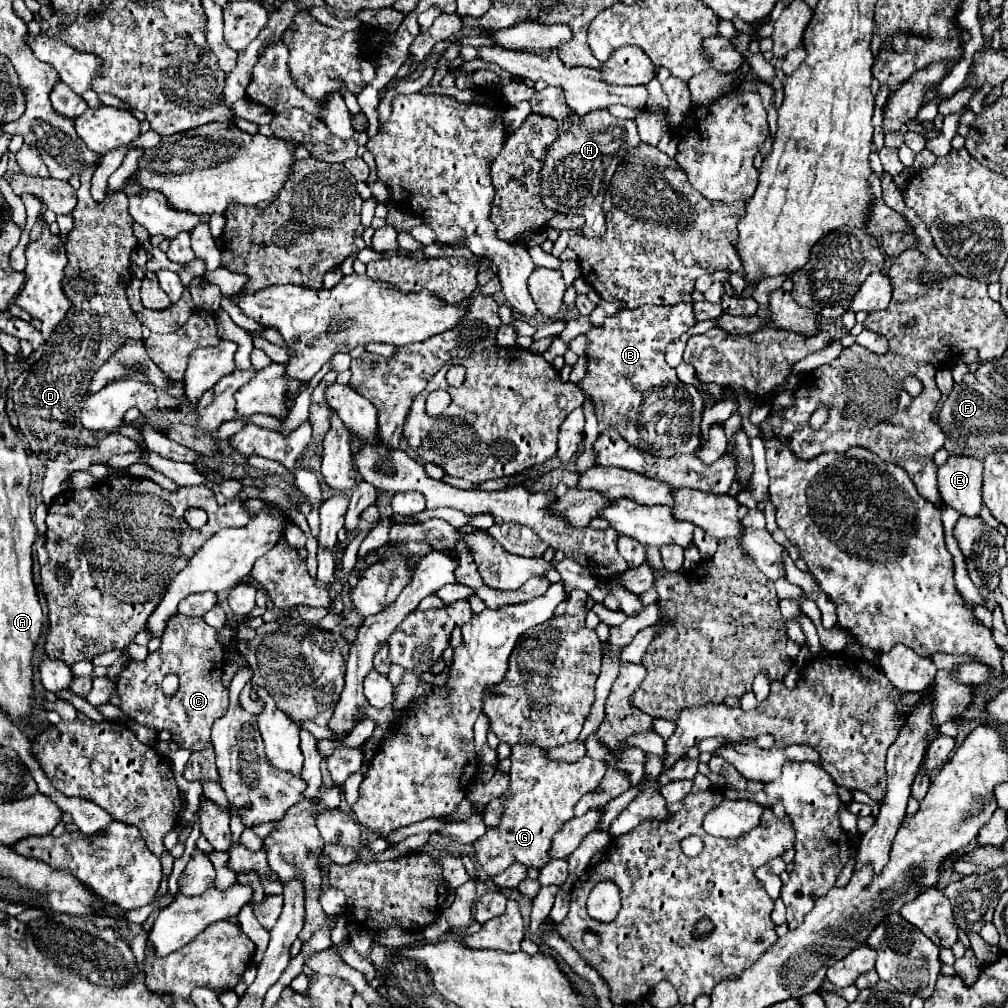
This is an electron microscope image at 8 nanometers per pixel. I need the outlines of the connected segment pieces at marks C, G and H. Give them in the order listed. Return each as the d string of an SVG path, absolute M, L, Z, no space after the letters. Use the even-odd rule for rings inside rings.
M173 615L167 623L167 629L161 637L161 647L153 653L147 655L145 661L129 661L117 679L117 693L121 695L121 711L129 717L135 719L137 723L149 727L149 729L167 729L173 737L173 741L181 749L189 751L199 751L209 747L209 731L215 719L225 715L229 709L229 689L223 685L221 675L223 675L223 665L225 665L225 645L219 641L219 631L213 629L211 625L205 623L203 617L185 617L185 615ZM165 675L177 675L179 677L179 689L175 695L165 695L161 689L161 681Z
M515 745L511 749L511 787L509 791L503 795L507 799L507 807L505 813L501 817L501 823L497 827L491 827L481 839L477 839L475 845L475 855L477 861L481 863L481 867L487 871L487 875L499 875L503 873L509 865L513 863L523 863L525 867L535 867L541 869L545 867L545 863L549 863L549 847L553 841L553 835L557 831L561 831L561 825L565 825L571 817L573 817L573 807L577 805L577 801L587 793L597 789L597 785L601 783L603 775L605 775L605 765L601 761L593 761L589 757L581 757L575 763L565 763L565 761L549 761L545 757L545 751L539 749L537 745Z
M607 109L593 111L585 117L575 115L571 131L561 131L559 139L545 155L545 165L541 169L541 197L545 207L563 215L583 215L583 237L601 237L605 233L605 215L599 207L609 187L609 179L617 171L617 163L625 157L625 151L633 149L637 143L641 143L641 139L633 119L617 119Z

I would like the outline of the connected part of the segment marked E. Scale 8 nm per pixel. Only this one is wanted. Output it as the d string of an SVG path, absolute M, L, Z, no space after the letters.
M951 455L945 465L939 467L939 493L941 499L957 509L963 515L979 515L981 511L981 475L983 475L983 463L975 457L965 457L965 455Z

